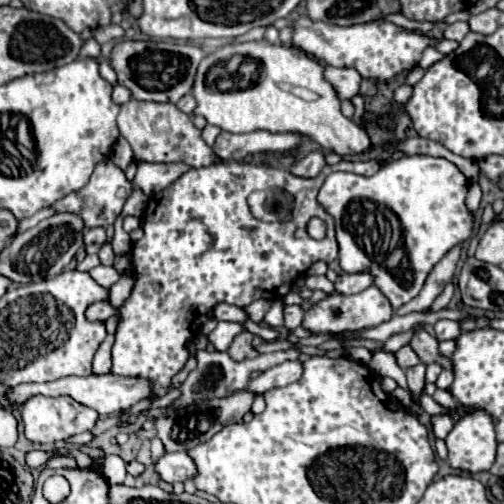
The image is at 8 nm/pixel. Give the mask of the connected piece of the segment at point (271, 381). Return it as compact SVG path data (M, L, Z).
M284 361L276 367L270 367L268 371L260 373L256 379L252 379L248 383L250 391L254 391L256 395L262 395L264 391L272 389L272 387L284 387L284 385L290 385L294 381L298 381L304 373L304 367L302 367L302 361Z

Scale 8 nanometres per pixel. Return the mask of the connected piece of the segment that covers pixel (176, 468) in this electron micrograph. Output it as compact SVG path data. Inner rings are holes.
M164 453L154 463L154 469L158 477L166 483L186 481L194 477L194 461L186 453Z

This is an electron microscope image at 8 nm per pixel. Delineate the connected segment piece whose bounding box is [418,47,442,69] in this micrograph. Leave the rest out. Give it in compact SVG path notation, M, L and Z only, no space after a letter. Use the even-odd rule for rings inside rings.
M426 47L424 53L422 53L422 59L420 59L418 67L426 69L426 67L430 67L430 63L436 63L438 59L442 59L442 53L438 53L434 47Z

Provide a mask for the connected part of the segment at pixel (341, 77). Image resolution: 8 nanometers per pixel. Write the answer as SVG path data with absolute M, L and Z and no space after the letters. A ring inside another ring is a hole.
M326 65L326 79L330 79L330 83L334 83L334 87L338 87L338 97L344 99L352 99L354 95L358 95L360 89L360 73L352 67L332 67Z

